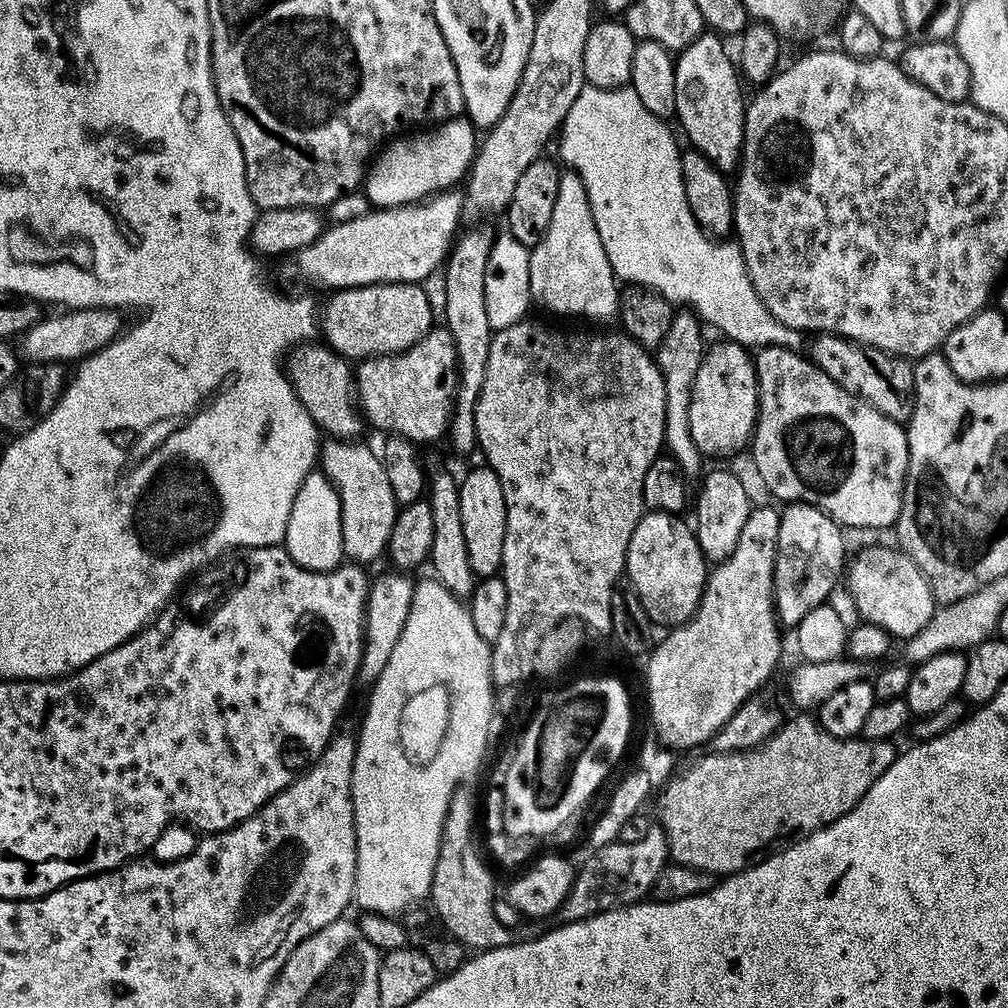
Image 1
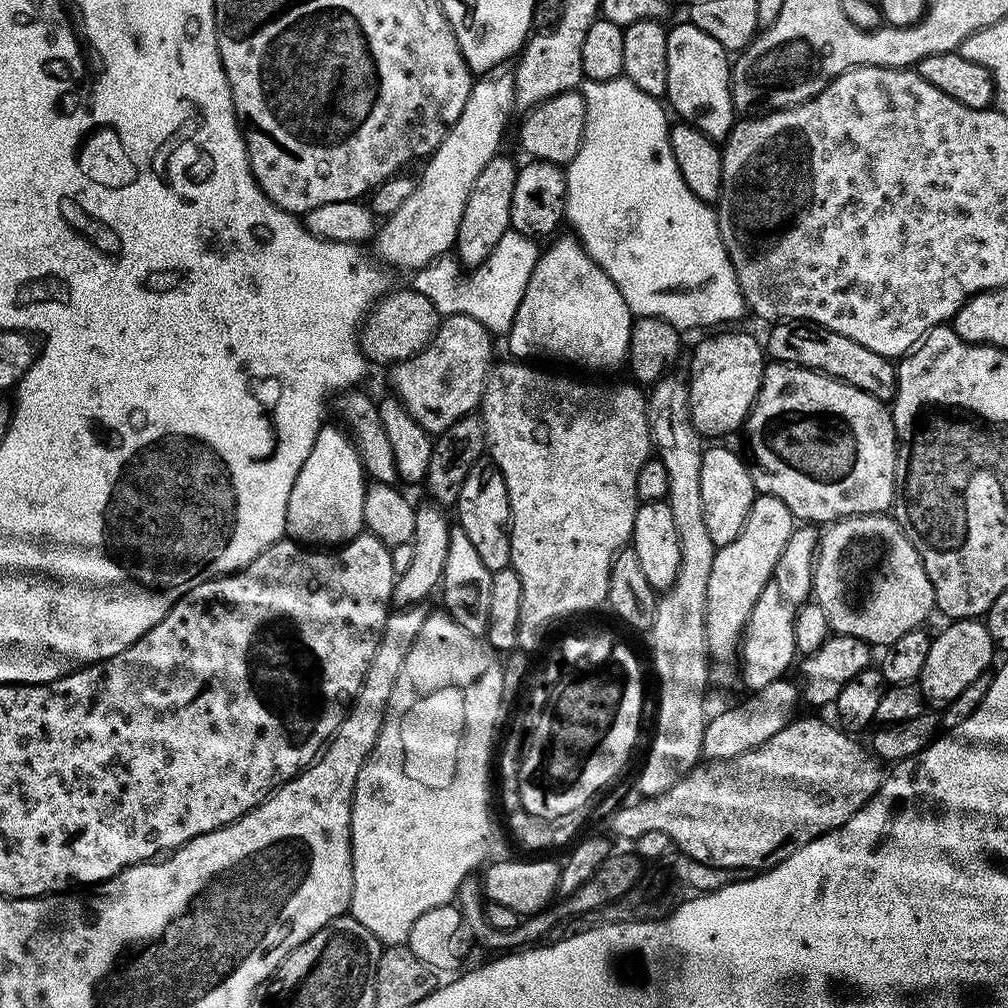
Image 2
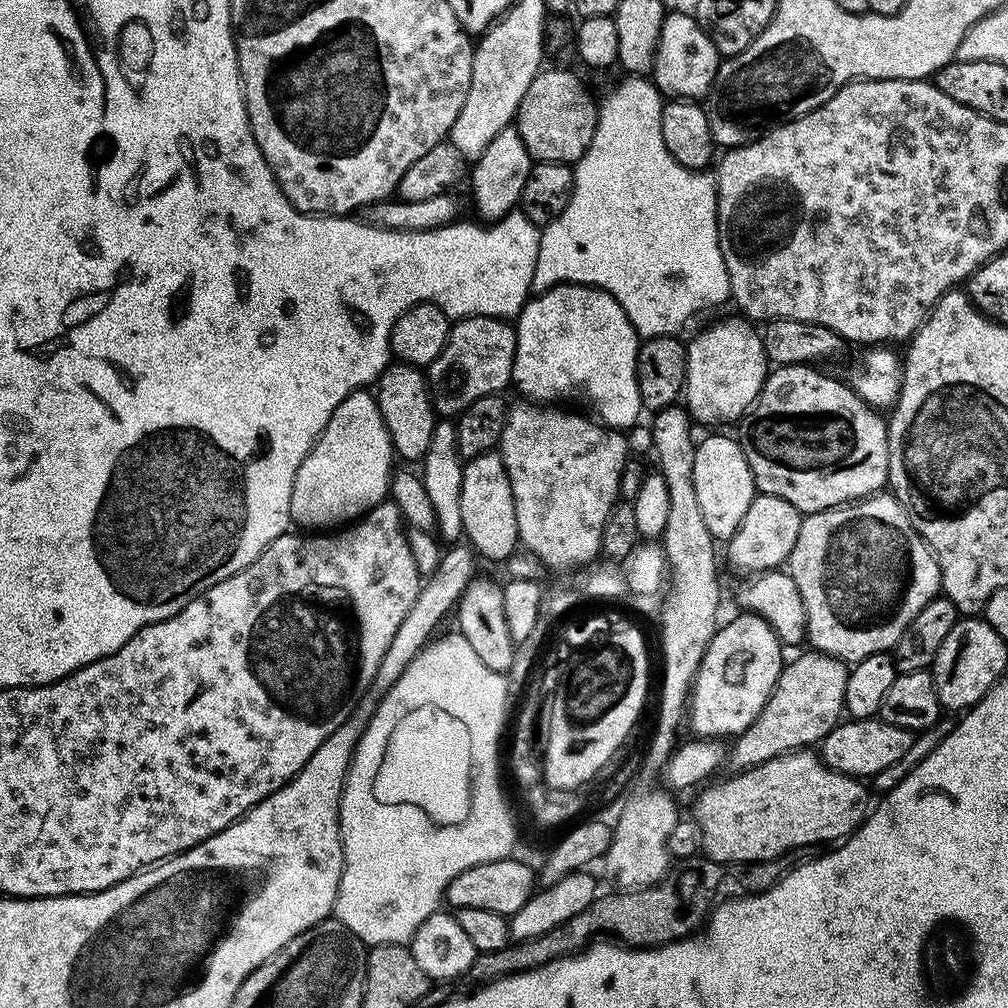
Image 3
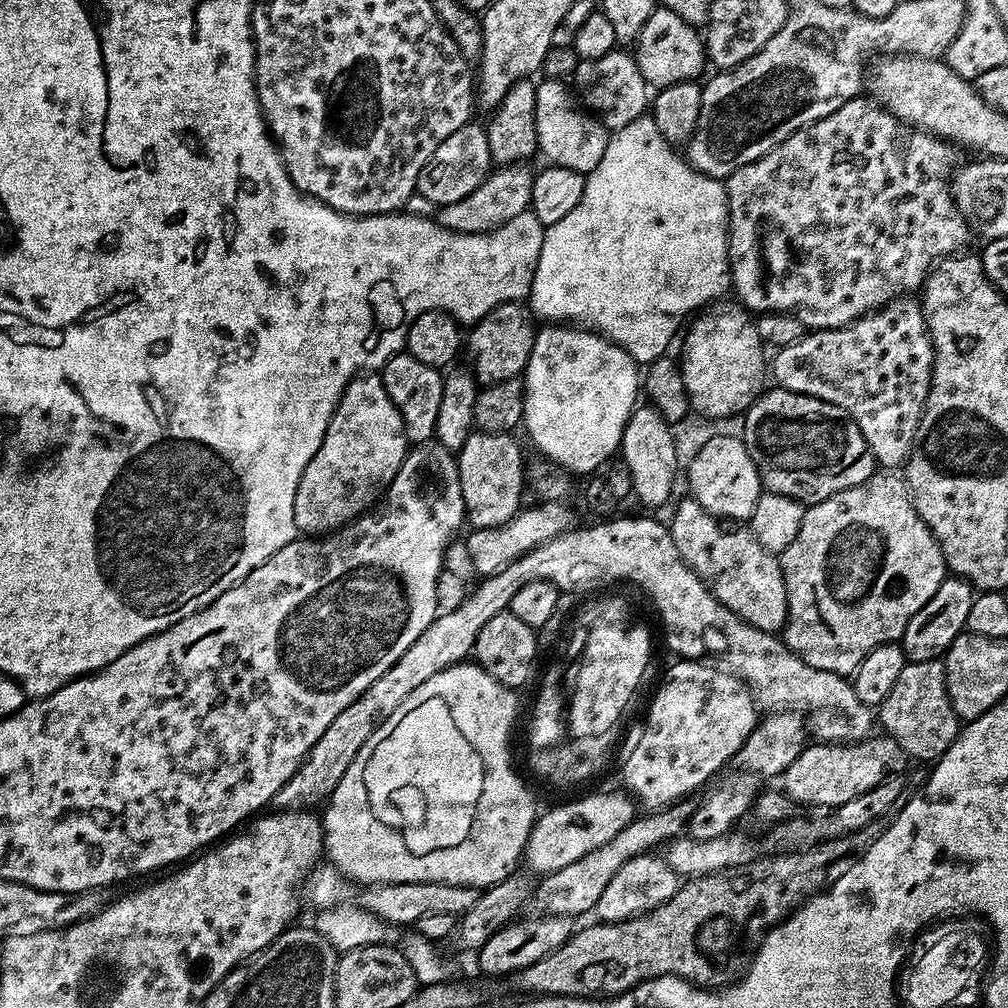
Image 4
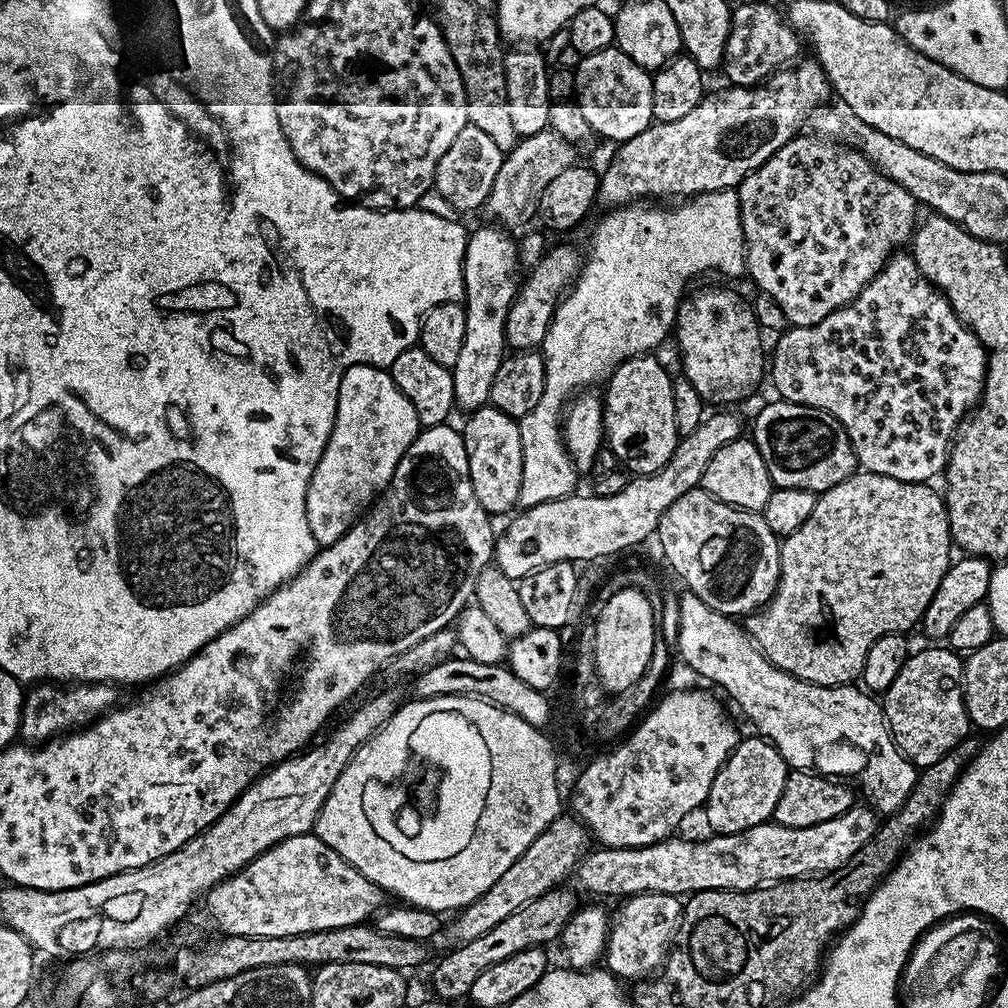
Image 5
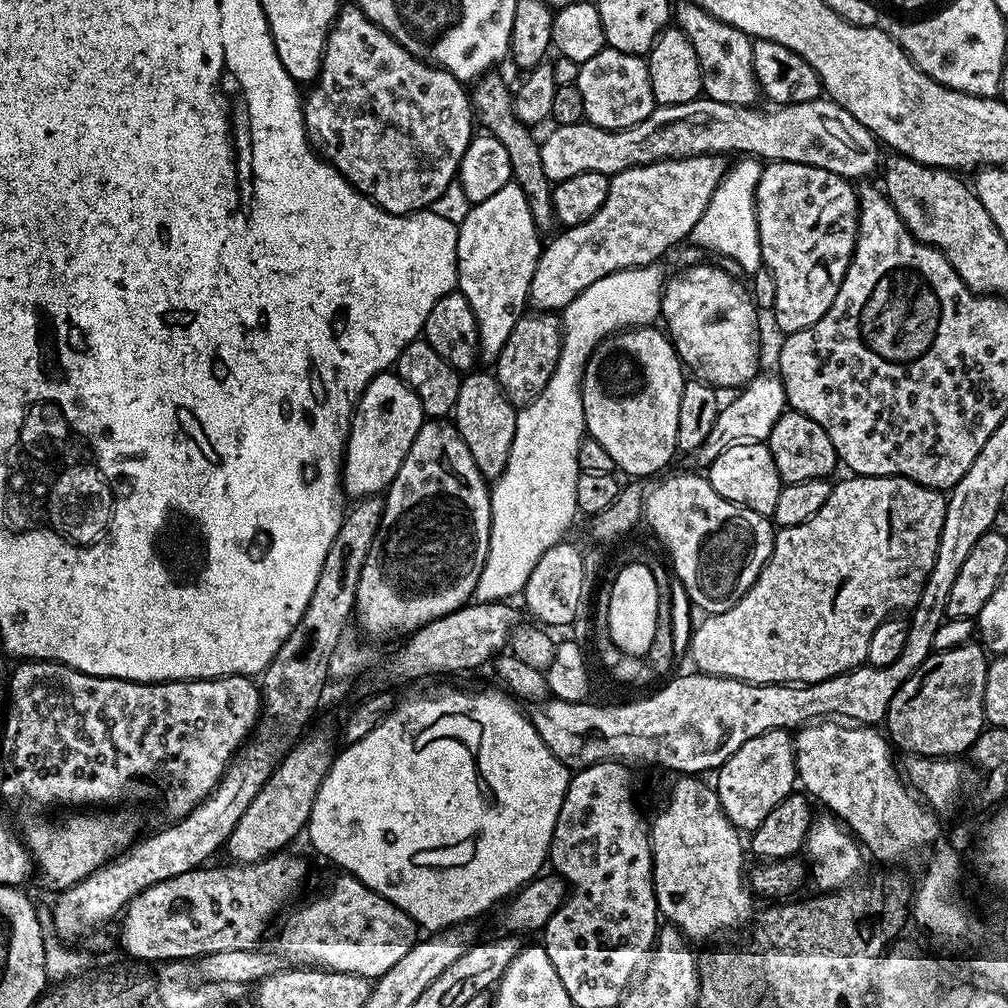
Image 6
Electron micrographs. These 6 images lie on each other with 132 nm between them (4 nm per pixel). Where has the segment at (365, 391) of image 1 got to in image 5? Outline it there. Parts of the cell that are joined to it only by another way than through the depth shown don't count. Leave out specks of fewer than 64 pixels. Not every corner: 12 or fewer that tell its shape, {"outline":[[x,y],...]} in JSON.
{"outline":[[549,247],[506,318],[507,347],[543,345],[582,252]]}

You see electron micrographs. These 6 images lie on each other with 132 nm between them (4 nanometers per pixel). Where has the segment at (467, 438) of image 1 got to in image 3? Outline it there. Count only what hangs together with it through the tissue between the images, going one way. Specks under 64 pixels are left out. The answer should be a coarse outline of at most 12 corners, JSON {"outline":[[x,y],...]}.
{"outline":[[516,126],[471,165],[481,221],[519,205],[534,159]]}

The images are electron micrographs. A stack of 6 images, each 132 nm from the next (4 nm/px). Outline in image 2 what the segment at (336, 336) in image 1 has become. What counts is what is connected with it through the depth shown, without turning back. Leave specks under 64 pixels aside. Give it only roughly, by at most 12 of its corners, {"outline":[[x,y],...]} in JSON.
{"outline":[[410,286],[376,301],[360,348],[373,365],[417,356],[441,319]]}

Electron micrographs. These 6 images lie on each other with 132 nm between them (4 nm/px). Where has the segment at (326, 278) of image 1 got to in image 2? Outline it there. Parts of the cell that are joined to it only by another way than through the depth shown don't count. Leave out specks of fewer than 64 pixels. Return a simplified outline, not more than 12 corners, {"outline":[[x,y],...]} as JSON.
{"outline":[[511,71],[481,75],[379,225],[375,255],[419,270],[453,251],[514,113]]}

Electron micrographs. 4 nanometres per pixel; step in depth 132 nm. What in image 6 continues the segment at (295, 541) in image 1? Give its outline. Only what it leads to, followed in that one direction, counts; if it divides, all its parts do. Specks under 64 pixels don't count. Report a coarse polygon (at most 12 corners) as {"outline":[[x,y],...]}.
{"outline":[[391,371],[354,406],[342,487],[383,493],[426,417]]}

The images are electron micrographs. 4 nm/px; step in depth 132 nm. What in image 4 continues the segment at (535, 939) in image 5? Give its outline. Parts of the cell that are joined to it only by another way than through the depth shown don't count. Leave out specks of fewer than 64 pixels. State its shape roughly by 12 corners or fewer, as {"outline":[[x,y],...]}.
{"outline":[[685,798],[535,885],[531,911],[579,918],[630,862],[677,839]]}

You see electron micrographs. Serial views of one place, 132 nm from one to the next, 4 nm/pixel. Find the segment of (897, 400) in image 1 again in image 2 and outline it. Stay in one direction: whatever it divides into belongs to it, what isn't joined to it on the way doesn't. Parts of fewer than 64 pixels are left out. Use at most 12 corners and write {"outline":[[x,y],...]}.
{"outline":[[806,320],[773,323],[773,361],[896,398],[896,364]]}

